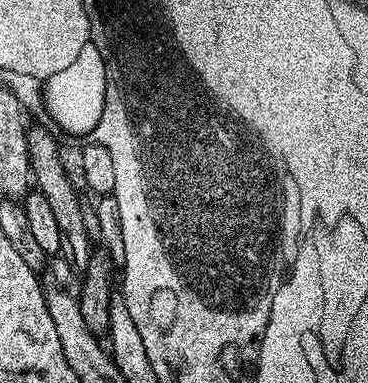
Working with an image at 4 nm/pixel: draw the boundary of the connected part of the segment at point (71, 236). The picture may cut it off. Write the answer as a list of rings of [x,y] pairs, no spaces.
[[[38,125],[28,126],[27,144],[29,145],[29,165],[31,166],[31,178],[34,186],[49,201],[49,206],[57,216],[57,229],[61,229],[62,254],[76,269],[86,267],[91,256],[93,244],[87,236],[87,223],[83,220],[83,207],[79,204],[79,195],[67,176],[67,167],[59,156],[59,143],[52,132]]]

